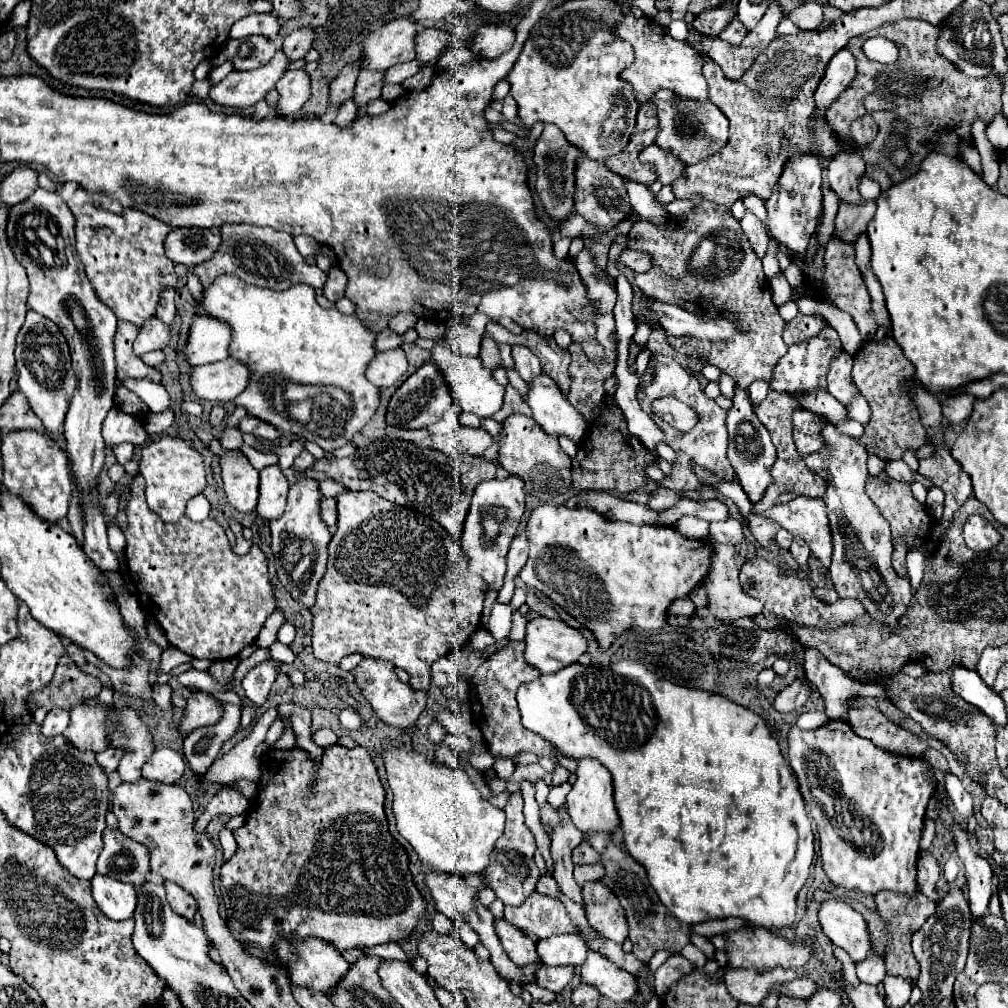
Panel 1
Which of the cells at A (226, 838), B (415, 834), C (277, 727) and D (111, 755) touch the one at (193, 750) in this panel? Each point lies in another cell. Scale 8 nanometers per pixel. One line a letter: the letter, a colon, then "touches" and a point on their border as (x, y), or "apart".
A: apart
B: apart
C: apart
D: apart

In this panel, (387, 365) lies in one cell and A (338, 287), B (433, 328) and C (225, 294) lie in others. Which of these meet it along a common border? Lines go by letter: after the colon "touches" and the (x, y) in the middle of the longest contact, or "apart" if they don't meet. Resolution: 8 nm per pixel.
A: apart
B: apart
C: touches (366, 376)

